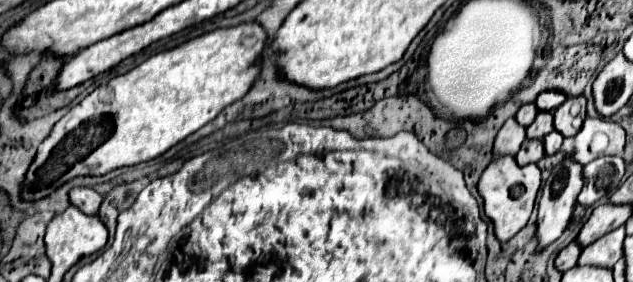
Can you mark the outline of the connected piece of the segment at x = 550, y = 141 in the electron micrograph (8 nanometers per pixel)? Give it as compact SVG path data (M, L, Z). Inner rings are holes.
M551 131L549 135L543 137L543 143L545 143L545 155L553 155L559 151L559 147L563 143L563 135L559 131Z

